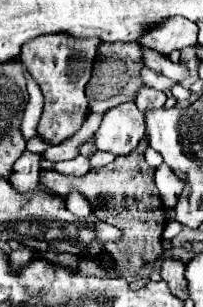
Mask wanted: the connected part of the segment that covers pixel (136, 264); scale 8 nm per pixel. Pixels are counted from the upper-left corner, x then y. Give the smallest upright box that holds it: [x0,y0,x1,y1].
[39,142,167,274]

